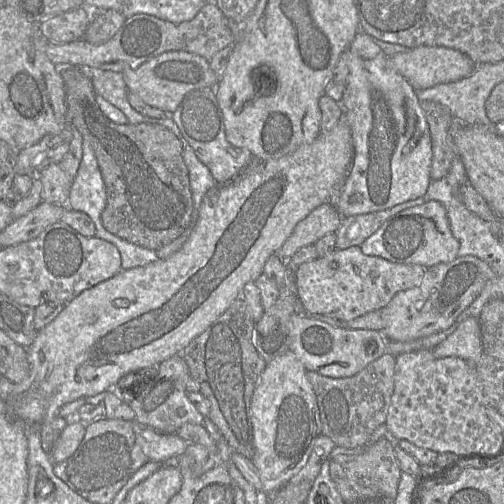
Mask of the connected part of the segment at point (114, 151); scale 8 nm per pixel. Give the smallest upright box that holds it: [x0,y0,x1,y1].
[59,67,193,250]

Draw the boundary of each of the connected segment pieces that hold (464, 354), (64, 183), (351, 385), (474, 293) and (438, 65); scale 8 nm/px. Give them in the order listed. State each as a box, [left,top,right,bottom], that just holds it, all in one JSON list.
[[432,317,482,367],[35,163,73,205],[307,351,396,446],[381,255,493,342],[388,46,476,90]]

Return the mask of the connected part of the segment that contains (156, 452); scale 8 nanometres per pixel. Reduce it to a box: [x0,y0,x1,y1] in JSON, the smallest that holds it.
[137,427,188,464]

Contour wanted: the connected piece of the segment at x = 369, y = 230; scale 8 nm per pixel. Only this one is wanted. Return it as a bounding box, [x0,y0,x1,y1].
[335,197,424,250]

